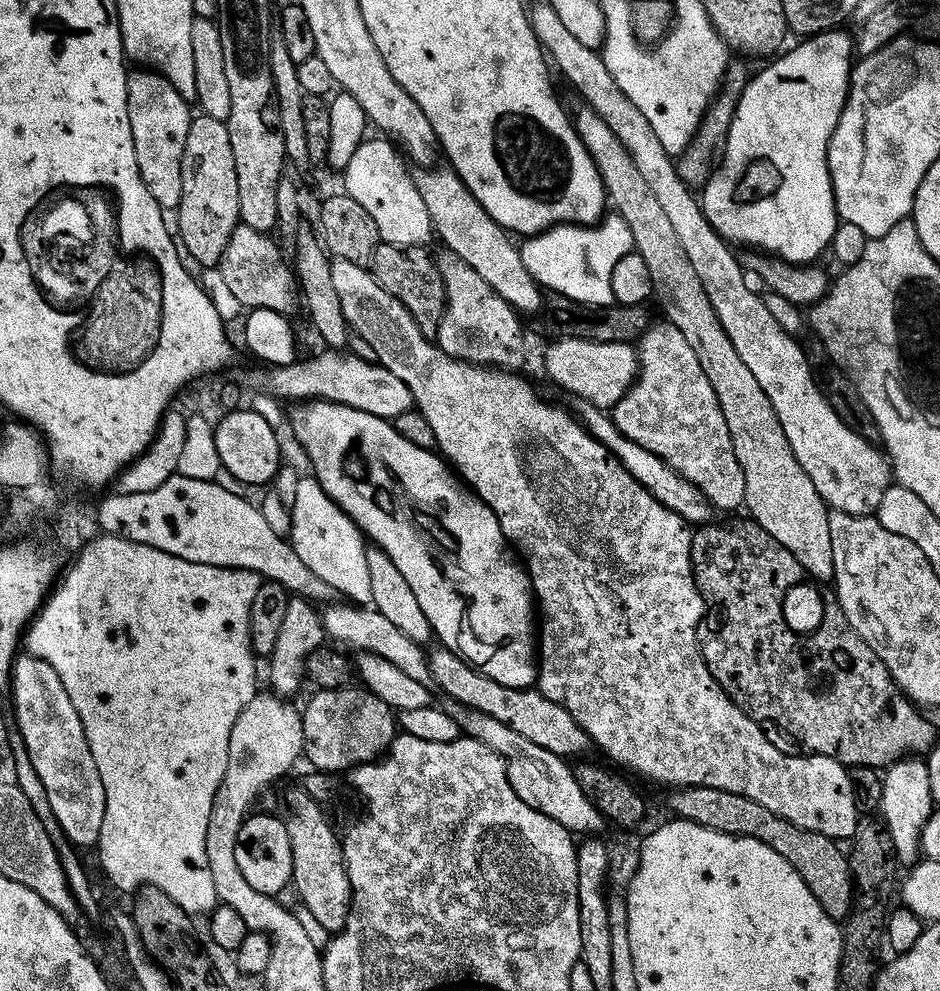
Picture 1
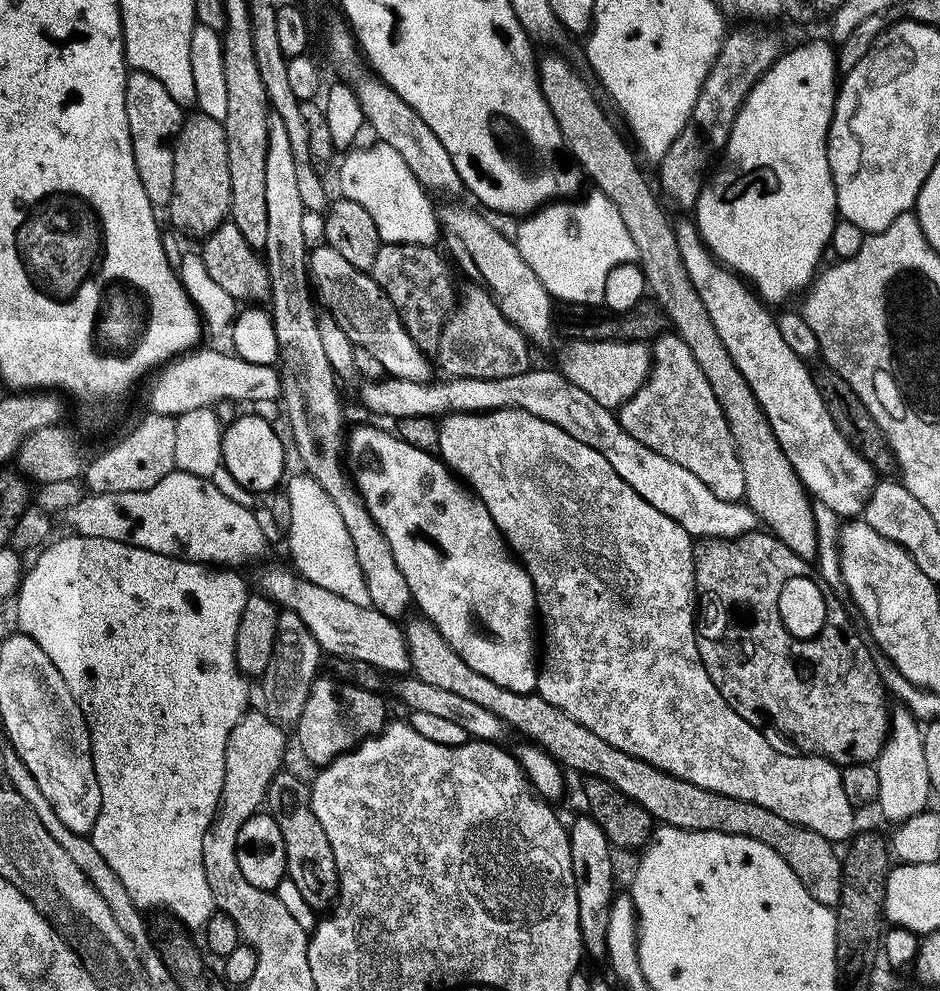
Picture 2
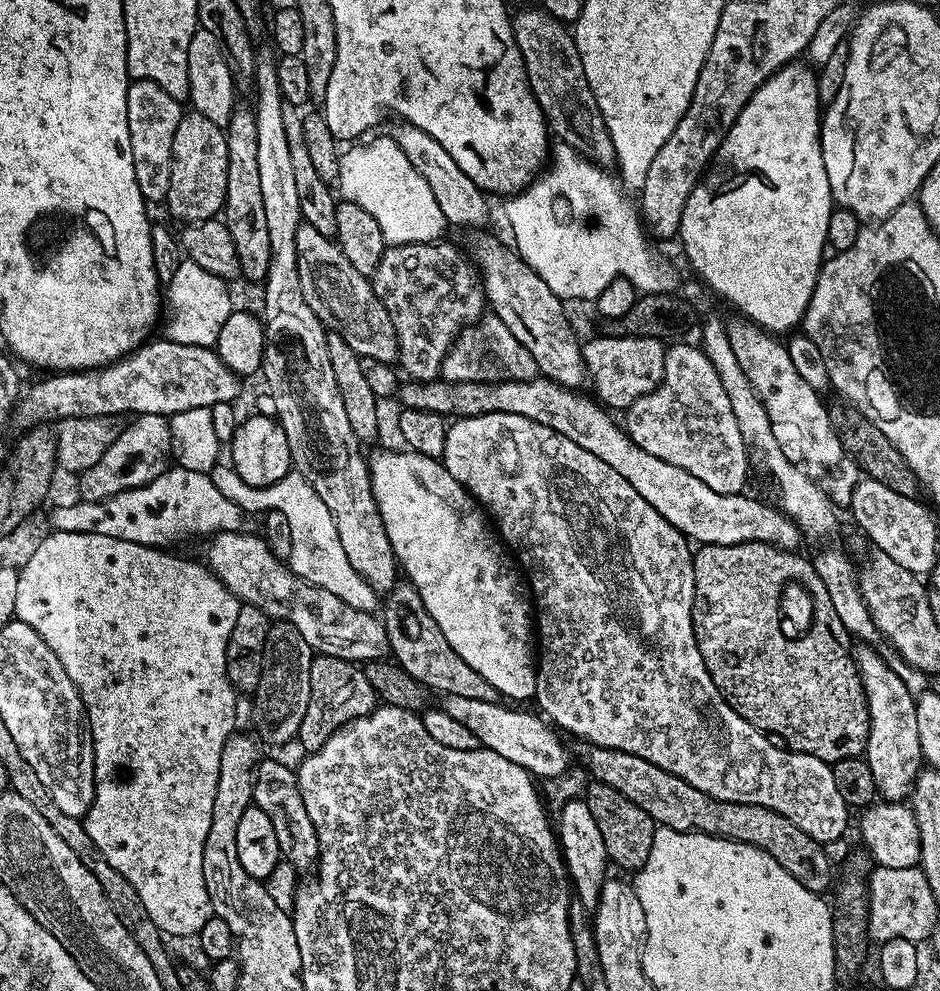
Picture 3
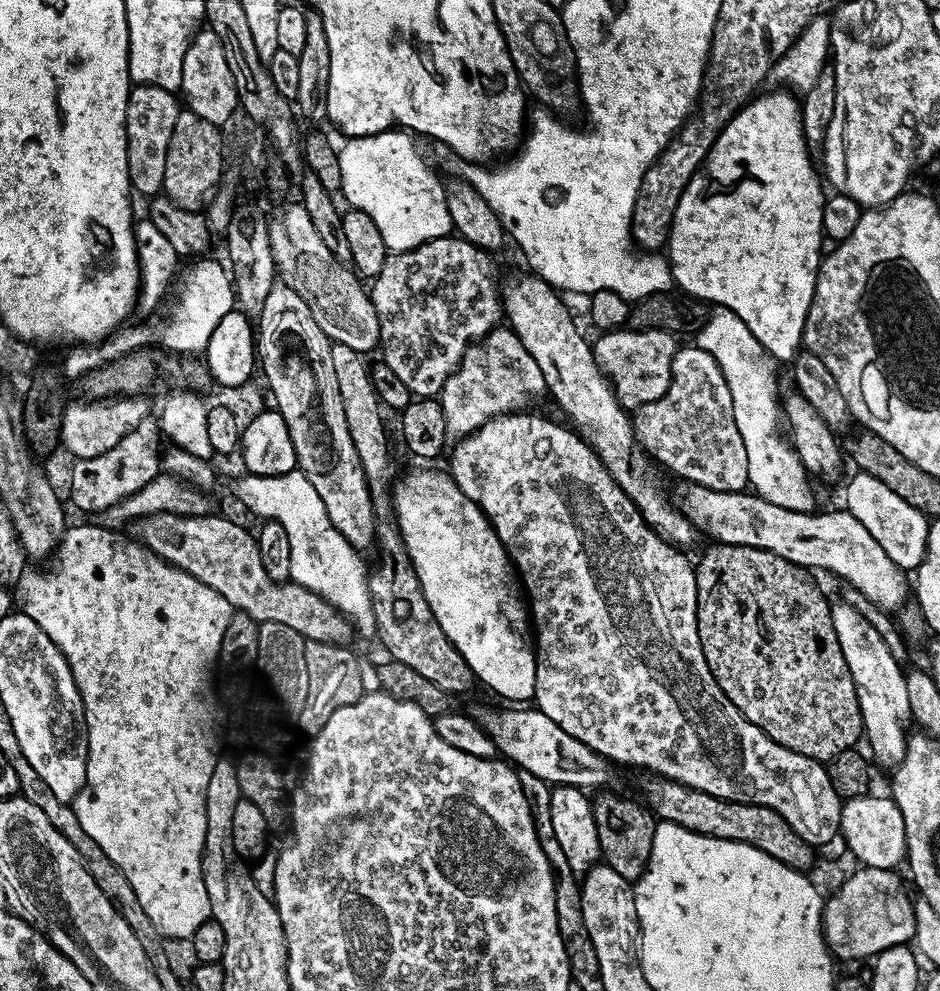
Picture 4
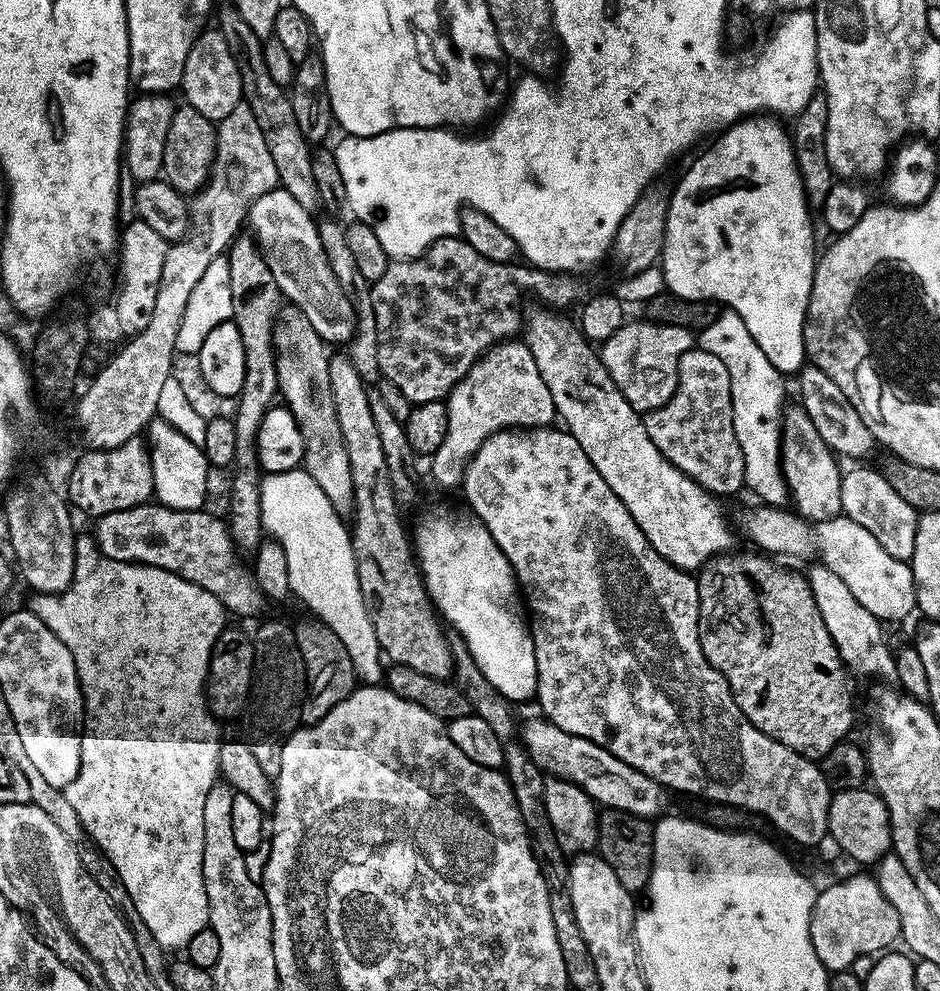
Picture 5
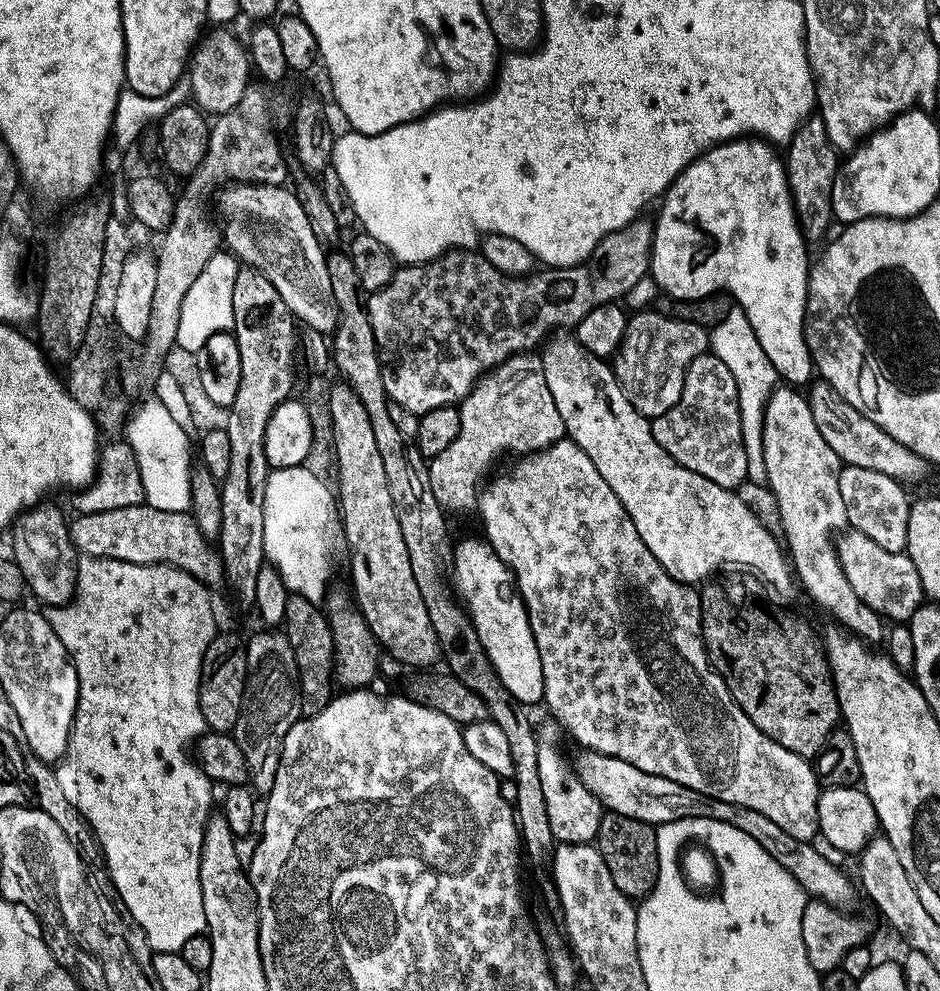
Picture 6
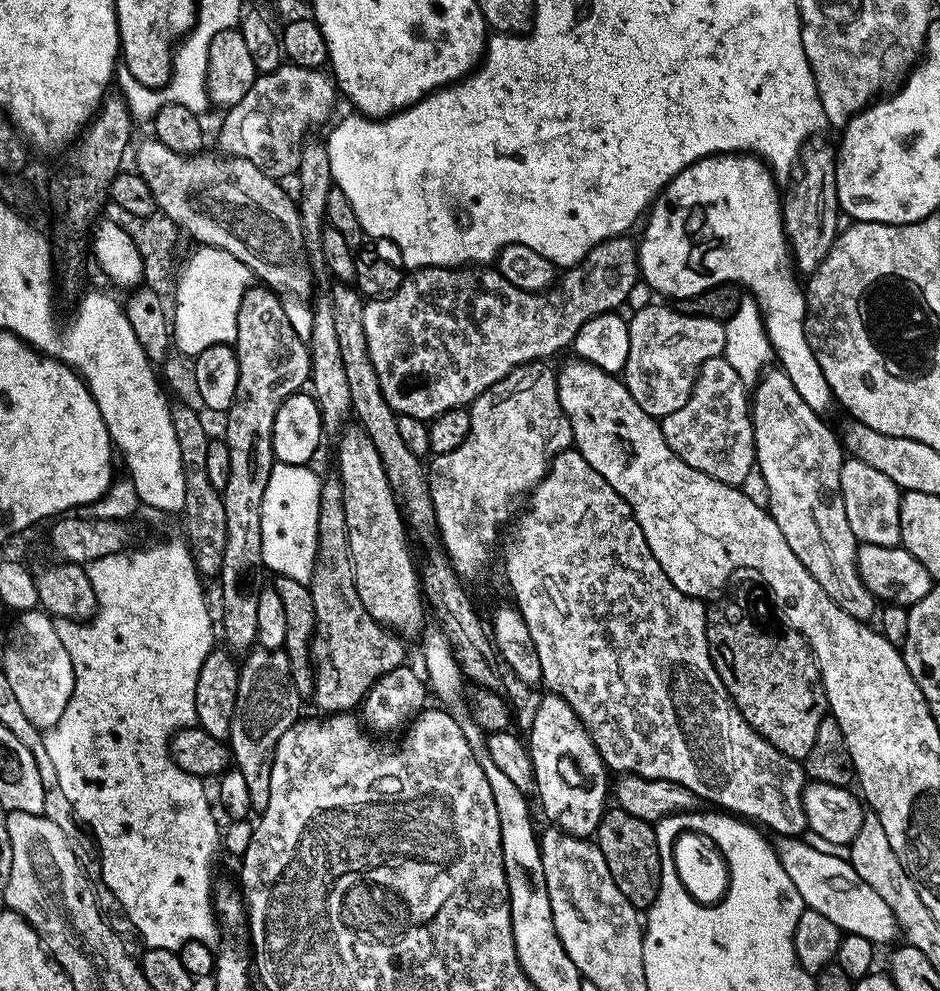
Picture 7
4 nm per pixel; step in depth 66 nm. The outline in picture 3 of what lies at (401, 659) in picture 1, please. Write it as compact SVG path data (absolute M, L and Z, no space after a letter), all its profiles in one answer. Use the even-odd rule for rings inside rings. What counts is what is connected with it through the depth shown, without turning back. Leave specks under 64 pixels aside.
M247 530L217 532L207 541L208 560L206 567L236 595L241 602L258 606L272 620L285 620L306 638L313 653L333 656L343 660L367 662L389 655L388 635L383 623L375 620L372 612L363 612L314 586L293 572L285 561L279 560L269 551L263 535L251 536Z

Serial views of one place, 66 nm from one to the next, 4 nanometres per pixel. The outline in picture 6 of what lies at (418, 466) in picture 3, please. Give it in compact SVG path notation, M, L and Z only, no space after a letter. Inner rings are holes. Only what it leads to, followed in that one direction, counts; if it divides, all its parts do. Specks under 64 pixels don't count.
M479 539L464 540L457 548L455 545L450 560L451 587L472 619L474 630L478 630L482 650L486 650L498 678L502 678L502 686L506 686L506 690L510 690L510 694L514 694L514 698L521 704L539 705L544 699L542 658L538 658L538 646L530 630L524 599L502 558L498 558L487 539Z

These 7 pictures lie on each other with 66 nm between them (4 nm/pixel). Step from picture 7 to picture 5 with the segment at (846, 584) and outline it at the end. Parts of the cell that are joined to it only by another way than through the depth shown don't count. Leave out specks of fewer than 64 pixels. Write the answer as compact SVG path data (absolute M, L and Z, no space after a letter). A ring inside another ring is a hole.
M801 406L785 407L782 421L782 439L780 455L784 470L784 480L788 483L791 503L795 511L810 521L829 520L841 515L842 486L840 477L842 468L836 465L837 457L826 442L819 437L814 423ZM813 563L813 568L806 572L808 585L812 588L814 602L818 602L818 614L822 614L822 622L826 630L830 630L830 638L834 638L834 646L840 651L840 657L853 673L861 672L864 676L895 677L896 657L893 649L888 649L884 641L885 625L842 583L842 578L834 574L824 564Z

